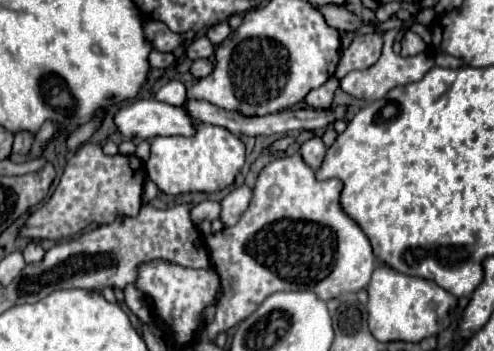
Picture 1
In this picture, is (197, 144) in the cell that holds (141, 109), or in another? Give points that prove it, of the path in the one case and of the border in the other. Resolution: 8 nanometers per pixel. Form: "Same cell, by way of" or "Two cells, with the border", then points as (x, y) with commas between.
Two cells, with the border (149, 141), (150, 139), (156, 138), (157, 136), (192, 136), (194, 134), (195, 122)

